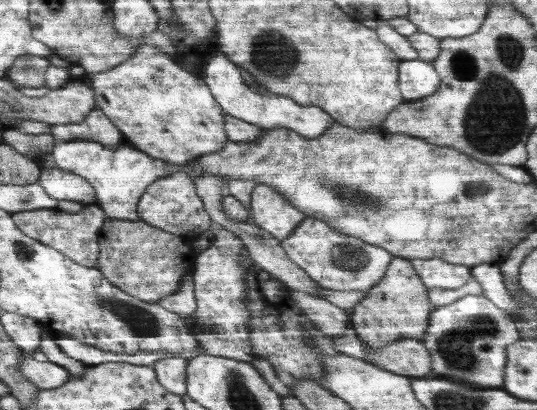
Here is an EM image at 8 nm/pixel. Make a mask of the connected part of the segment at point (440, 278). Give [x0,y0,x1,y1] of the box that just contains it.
[411,258,471,289]

